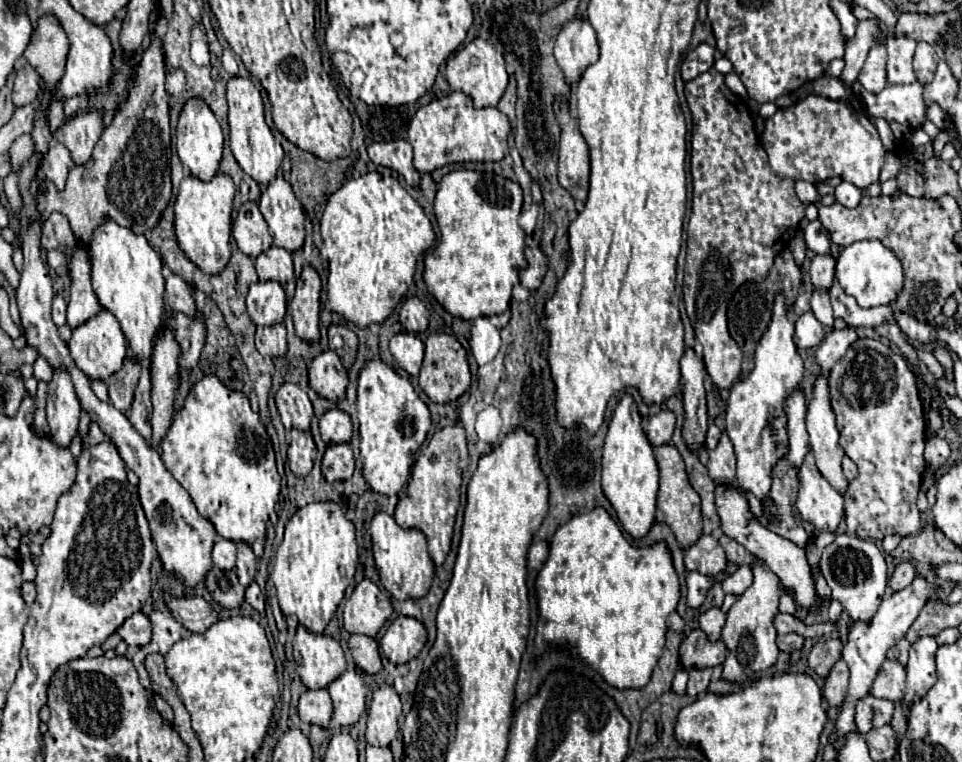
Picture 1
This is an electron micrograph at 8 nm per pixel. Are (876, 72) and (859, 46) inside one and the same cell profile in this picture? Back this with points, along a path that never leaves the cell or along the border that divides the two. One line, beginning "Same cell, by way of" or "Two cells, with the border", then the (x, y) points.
Two cells, with the border (857, 80), (858, 75), (860, 74), (862, 67), (864, 66), (866, 57), (868, 56), (870, 49), (875, 45), (875, 43)

